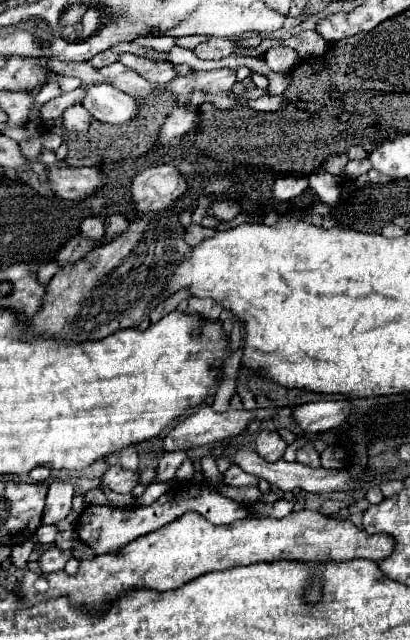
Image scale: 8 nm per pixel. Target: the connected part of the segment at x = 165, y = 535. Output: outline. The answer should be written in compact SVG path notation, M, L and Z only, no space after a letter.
M308 509L290 513L284 519L246 517L232 525L212 525L198 513L186 513L174 523L136 539L122 551L124 553L118 555L100 555L92 561L82 561L76 575L66 575L64 571L36 575L32 571L26 571L22 585L16 589L16 593L28 603L36 603L48 597L70 595L72 603L96 611L102 609L108 599L114 599L118 593L128 589L148 587L156 591L168 591L204 573L222 571L236 565L252 565L258 561L296 559L314 563L364 557L380 563L392 555L394 537L384 533L366 535L366 531L358 529L348 519L334 519Z

